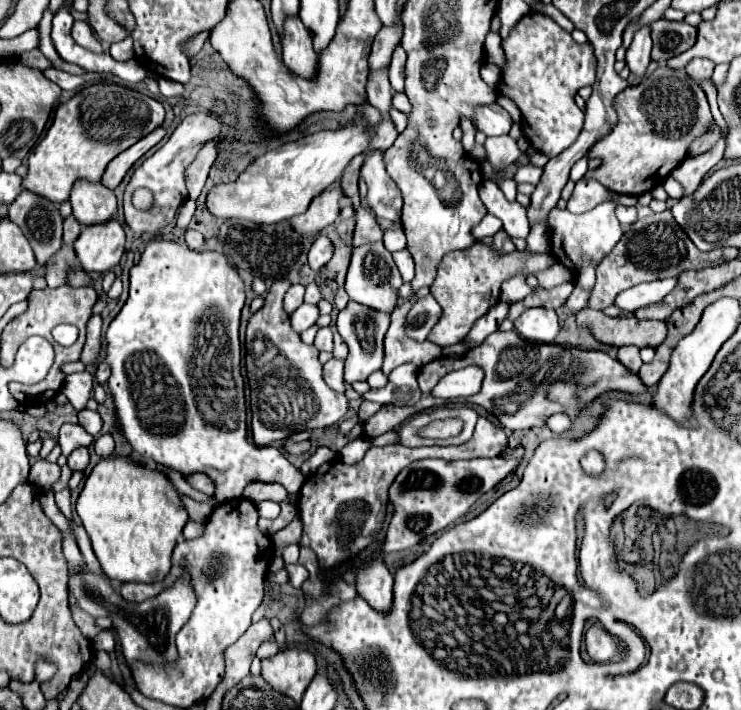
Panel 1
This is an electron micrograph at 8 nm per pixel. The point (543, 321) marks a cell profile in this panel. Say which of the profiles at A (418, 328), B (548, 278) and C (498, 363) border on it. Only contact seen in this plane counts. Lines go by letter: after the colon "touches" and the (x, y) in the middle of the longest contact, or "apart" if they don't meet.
A: apart
B: apart
C: touches (531, 340)

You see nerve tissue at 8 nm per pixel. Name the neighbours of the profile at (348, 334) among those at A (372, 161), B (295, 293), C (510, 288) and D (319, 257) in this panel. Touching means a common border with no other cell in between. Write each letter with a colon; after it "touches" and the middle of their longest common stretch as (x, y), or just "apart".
A: apart
B: apart
C: apart
D: apart

